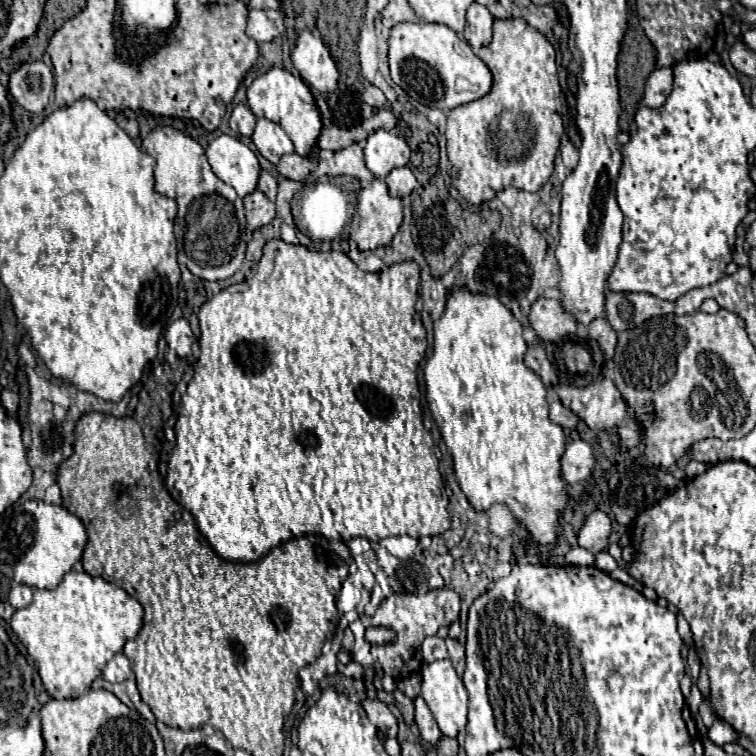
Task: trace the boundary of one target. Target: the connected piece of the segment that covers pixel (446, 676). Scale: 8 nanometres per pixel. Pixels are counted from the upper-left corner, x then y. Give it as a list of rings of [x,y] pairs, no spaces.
[[[434,660],[422,672],[422,698],[426,700],[438,728],[454,738],[466,726],[468,692],[452,662]]]

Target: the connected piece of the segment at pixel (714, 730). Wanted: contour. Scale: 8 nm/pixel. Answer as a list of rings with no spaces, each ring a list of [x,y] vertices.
[[[716,718],[710,728],[706,728],[704,736],[710,742],[714,742],[716,746],[722,746],[722,744],[728,744],[728,742],[738,744],[738,732],[730,724],[724,724],[724,720],[720,720],[720,718]]]

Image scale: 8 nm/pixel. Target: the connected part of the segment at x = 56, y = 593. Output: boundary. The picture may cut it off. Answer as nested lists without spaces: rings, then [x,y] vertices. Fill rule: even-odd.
[[[70,570],[64,580],[54,590],[34,590],[34,600],[28,608],[14,612],[10,626],[18,640],[26,646],[30,658],[38,666],[38,674],[50,698],[78,698],[82,696],[94,678],[98,678],[108,660],[120,652],[126,644],[126,638],[136,638],[142,626],[142,606],[126,590],[116,584],[106,582],[104,578],[92,578],[86,572]]]

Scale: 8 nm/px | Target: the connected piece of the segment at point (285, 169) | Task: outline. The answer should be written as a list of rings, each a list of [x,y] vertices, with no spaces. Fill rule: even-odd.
[[[292,152],[292,154],[286,154],[286,156],[280,158],[276,170],[284,178],[304,180],[310,174],[310,160],[300,156],[300,154],[296,154],[296,152]]]

